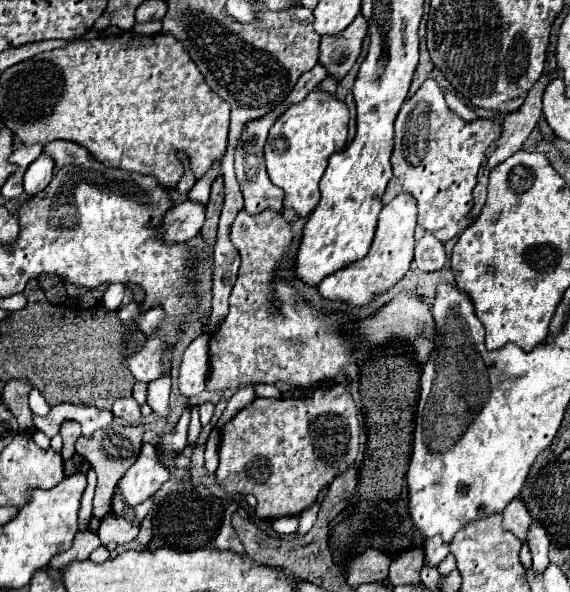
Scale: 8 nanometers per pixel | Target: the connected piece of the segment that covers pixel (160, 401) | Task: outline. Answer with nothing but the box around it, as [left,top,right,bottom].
[148,371,172,415]

